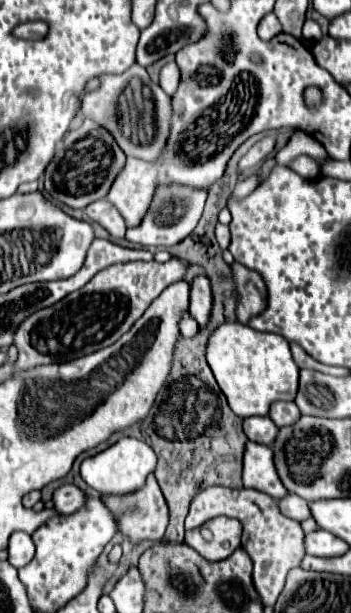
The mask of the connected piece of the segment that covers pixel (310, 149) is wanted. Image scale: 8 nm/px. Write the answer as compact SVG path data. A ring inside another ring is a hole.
M296 130L290 141L286 143L286 147L276 153L276 165L288 167L300 155L308 155L314 159L327 157L323 145L312 135Z

